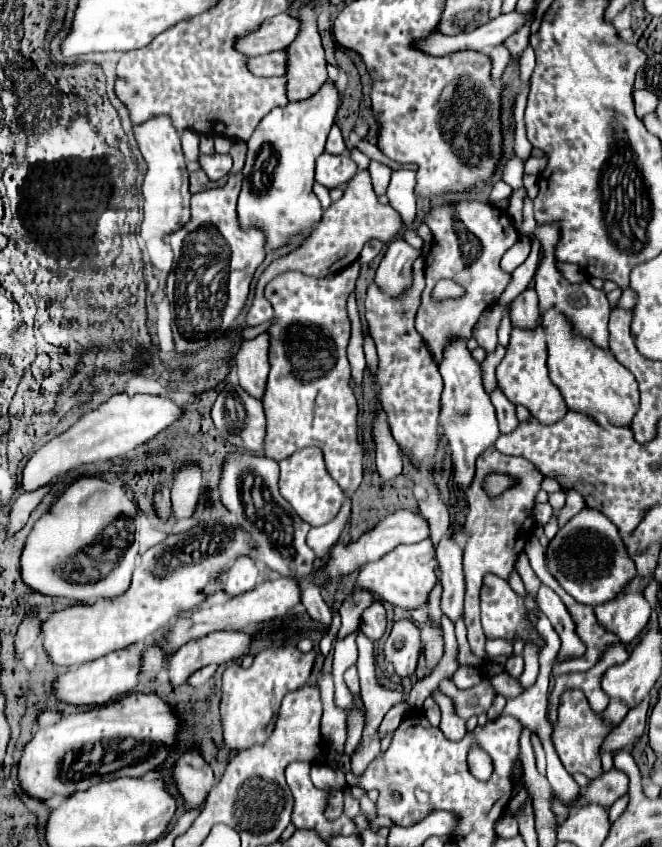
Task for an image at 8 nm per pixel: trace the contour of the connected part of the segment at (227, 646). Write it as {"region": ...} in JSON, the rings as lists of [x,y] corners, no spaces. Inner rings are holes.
{"region":[[[212,632],[190,644],[184,644],[166,660],[168,676],[174,688],[184,684],[190,674],[208,664],[226,664],[246,654],[250,636],[246,632]]]}

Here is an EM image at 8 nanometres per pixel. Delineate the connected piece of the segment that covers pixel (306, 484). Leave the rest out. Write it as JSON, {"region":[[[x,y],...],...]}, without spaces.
{"region":[[[304,448],[294,452],[294,456],[278,462],[280,466],[280,494],[294,508],[294,512],[308,522],[311,527],[319,527],[334,519],[342,504],[342,488],[334,484],[332,476],[324,468],[322,452],[318,448]]]}

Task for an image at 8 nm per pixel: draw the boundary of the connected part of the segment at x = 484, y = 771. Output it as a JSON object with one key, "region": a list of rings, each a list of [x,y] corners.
{"region":[[[472,750],[470,752],[470,772],[480,778],[480,780],[488,780],[492,774],[492,760],[486,752],[482,750]]]}

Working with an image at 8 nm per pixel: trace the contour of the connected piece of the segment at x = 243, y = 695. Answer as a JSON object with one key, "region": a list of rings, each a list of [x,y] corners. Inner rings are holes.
{"region":[[[294,644],[264,648],[254,656],[250,668],[242,668],[240,664],[230,664],[222,676],[222,702],[220,702],[220,718],[224,730],[224,748],[228,752],[242,750],[256,744],[256,732],[266,734],[277,717],[277,706],[288,690],[302,688],[314,668],[316,650],[300,652]]]}

